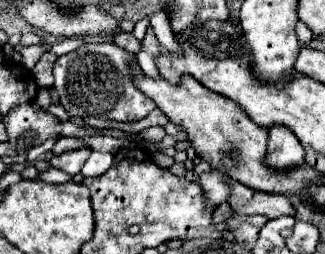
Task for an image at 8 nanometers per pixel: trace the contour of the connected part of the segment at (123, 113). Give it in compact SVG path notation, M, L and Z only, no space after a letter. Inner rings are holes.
M112 42L84 44L56 60L54 88L70 116L98 116L118 122L138 122L156 108L156 102L136 88L134 74L138 72L142 70L136 56L124 48Z

